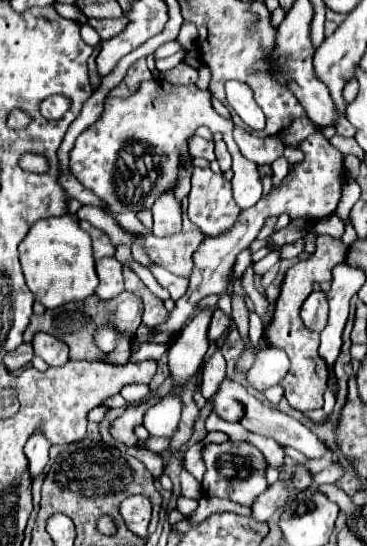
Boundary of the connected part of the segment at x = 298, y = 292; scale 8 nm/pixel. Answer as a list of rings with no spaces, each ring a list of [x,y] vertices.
[[[318,236],[316,240],[316,252],[310,254],[310,258],[300,260],[298,264],[294,264],[288,272],[286,272],[286,280],[282,284],[282,292],[280,298],[276,302],[276,312],[274,312],[274,320],[272,324],[264,330],[266,340],[276,346],[286,350],[288,358],[290,358],[290,370],[284,376],[284,380],[280,380],[280,386],[284,388],[284,396],[288,398],[290,406],[306,412],[306,410],[314,410],[314,408],[322,408],[324,404],[324,388],[326,388],[326,380],[328,380],[328,368],[326,364],[316,358],[318,354],[318,344],[320,344],[320,334],[312,332],[310,328],[304,326],[302,318],[300,318],[300,308],[304,304],[304,300],[308,298],[308,294],[312,292],[312,284],[314,282],[330,282],[332,280],[332,268],[340,262],[344,262],[348,252],[348,246],[342,240],[336,240],[332,236]]]

